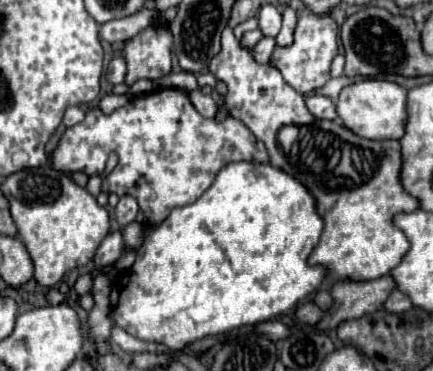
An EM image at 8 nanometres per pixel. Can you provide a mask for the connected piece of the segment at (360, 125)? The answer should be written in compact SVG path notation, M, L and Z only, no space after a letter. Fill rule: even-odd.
M365 79L341 89L335 111L341 123L359 137L365 139L401 139L405 127L405 105L407 105L407 89L399 87L391 81L375 81Z

